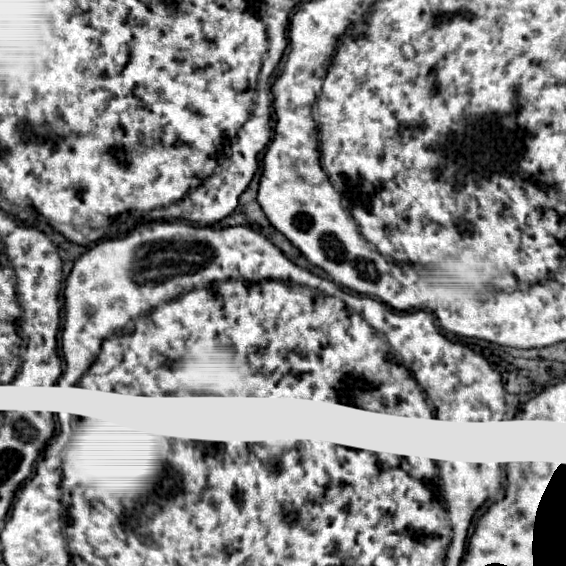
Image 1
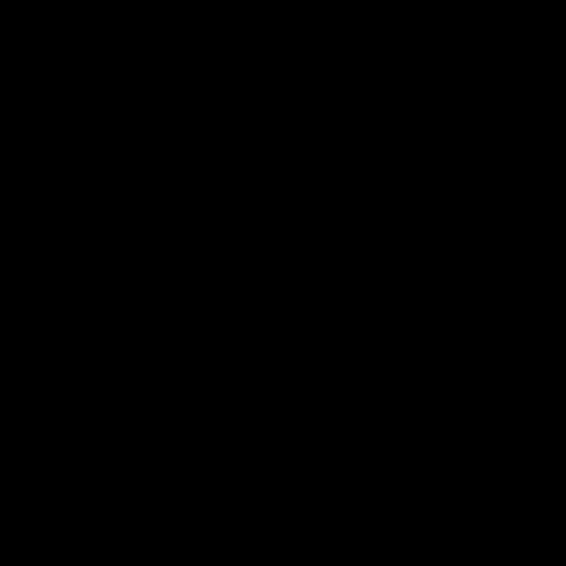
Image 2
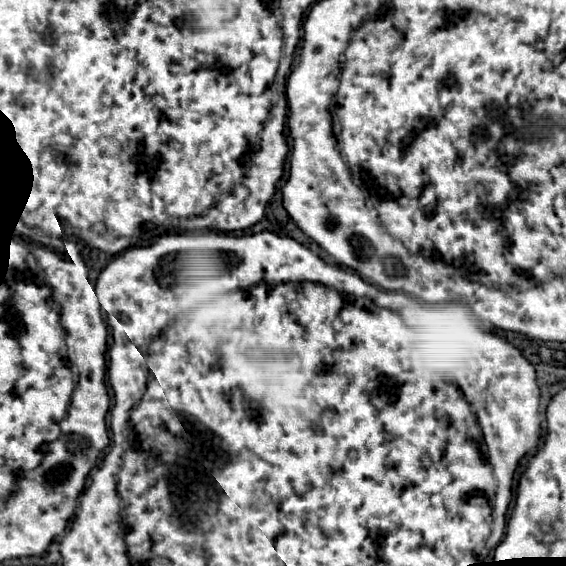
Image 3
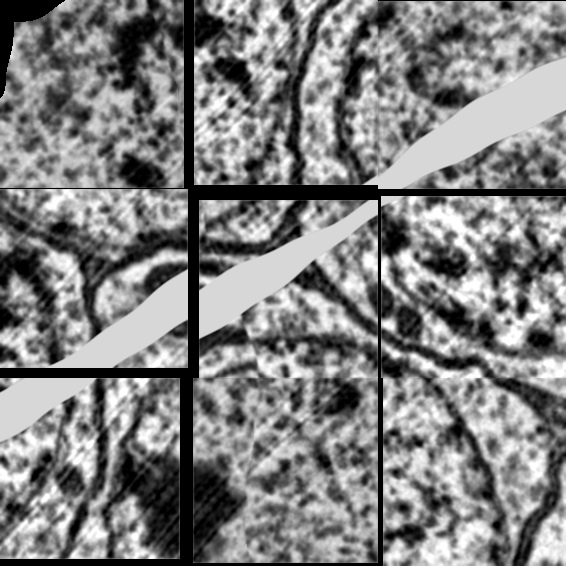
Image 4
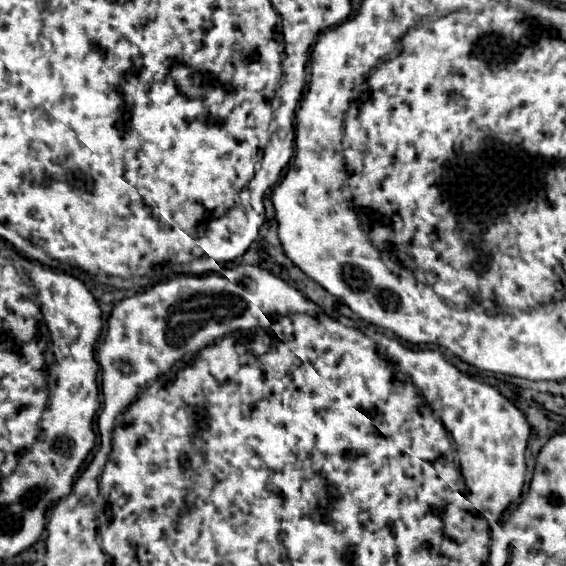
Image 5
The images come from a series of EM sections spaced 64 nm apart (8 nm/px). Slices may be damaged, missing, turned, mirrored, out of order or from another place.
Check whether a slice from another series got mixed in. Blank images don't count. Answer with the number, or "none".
none

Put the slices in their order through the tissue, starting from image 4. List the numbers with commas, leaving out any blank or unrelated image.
4, 3, 1, 5

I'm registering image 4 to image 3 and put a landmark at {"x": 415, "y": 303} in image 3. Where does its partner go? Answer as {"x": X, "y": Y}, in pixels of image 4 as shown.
{"x": 429, "y": 361}

